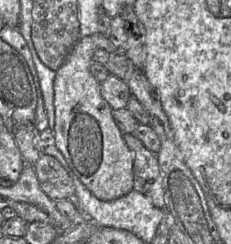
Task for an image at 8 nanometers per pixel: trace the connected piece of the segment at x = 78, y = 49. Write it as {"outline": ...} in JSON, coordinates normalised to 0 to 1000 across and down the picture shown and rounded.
{"outline":[[[433,131],[351,152],[325,180],[277,258],[242,291],[234,324],[238,520],[234,561],[242,598],[281,643],[307,701],[381,779],[429,820],[489,824],[541,803],[576,779],[576,623],[550,598],[532,549],[485,475],[485,443],[437,389],[429,340],[390,291],[403,258],[398,230],[420,201],[455,201],[476,221],[541,221]]]}

